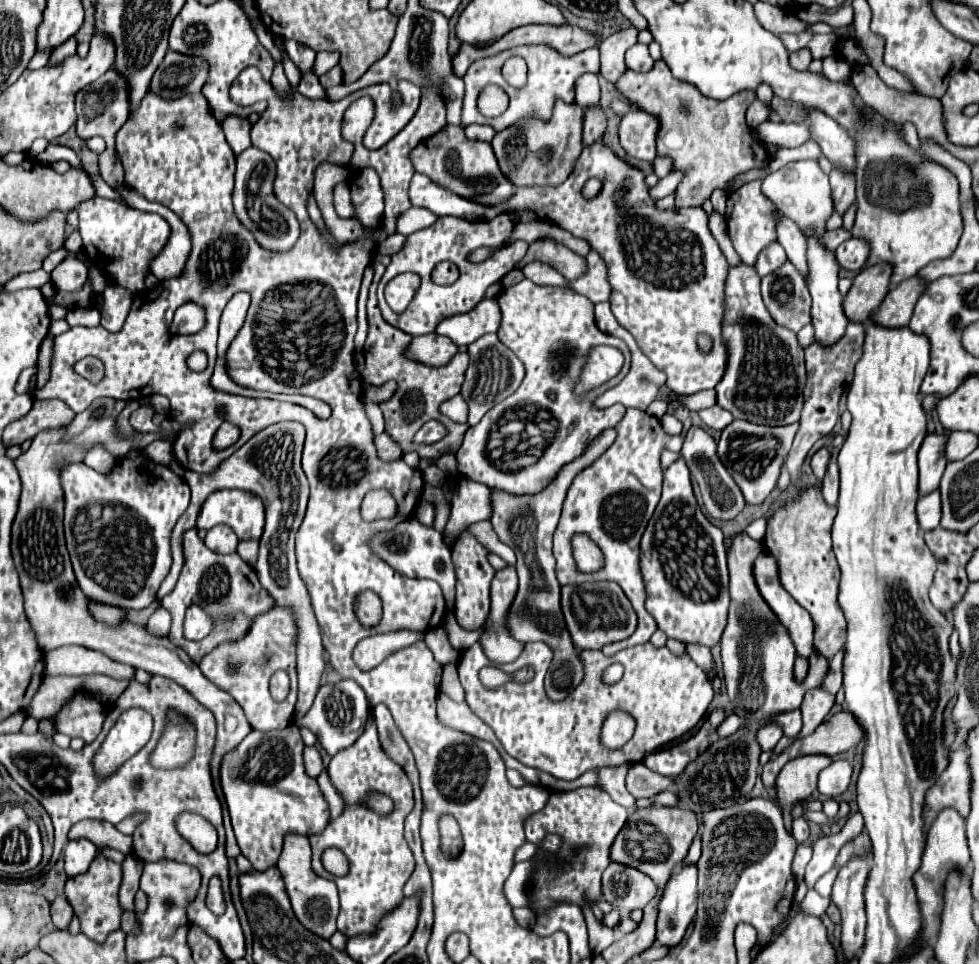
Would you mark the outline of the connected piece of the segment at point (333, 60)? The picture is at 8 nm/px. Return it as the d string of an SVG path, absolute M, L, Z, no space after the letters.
M318 52L316 62L314 62L314 72L316 72L318 76L326 74L332 66L338 64L338 58L340 58L338 52Z

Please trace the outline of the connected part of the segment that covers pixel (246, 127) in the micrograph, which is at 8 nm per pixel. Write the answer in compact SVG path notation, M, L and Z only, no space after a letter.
M228 116L222 122L222 128L224 128L226 140L234 152L244 152L246 148L250 148L250 144L252 144L252 140L250 140L252 124L250 122L246 122L244 118L238 118L238 116Z

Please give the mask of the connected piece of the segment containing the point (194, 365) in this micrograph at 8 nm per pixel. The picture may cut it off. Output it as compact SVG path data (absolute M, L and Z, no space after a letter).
M198 350L198 352L192 352L192 354L186 358L186 364L188 364L188 368L190 368L190 370L200 372L200 370L204 370L204 368L206 368L208 360L206 360L206 354L204 354L202 350Z

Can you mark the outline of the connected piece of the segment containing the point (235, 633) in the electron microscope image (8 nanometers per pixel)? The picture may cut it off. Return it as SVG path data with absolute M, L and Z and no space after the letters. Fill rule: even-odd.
M188 530L184 534L184 568L180 572L176 588L162 598L162 606L172 614L172 630L170 630L170 642L182 650L188 652L188 656L194 662L200 662L202 656L212 652L220 642L224 640L238 640L246 634L250 620L258 614L264 614L274 606L274 600L270 594L260 586L258 576L252 566L248 566L238 554L216 554L206 548L206 544L198 538L196 530ZM190 604L200 604L204 606L206 612L214 614L220 618L218 626L206 636L202 642L190 642L182 636L182 622L184 622L184 612Z

